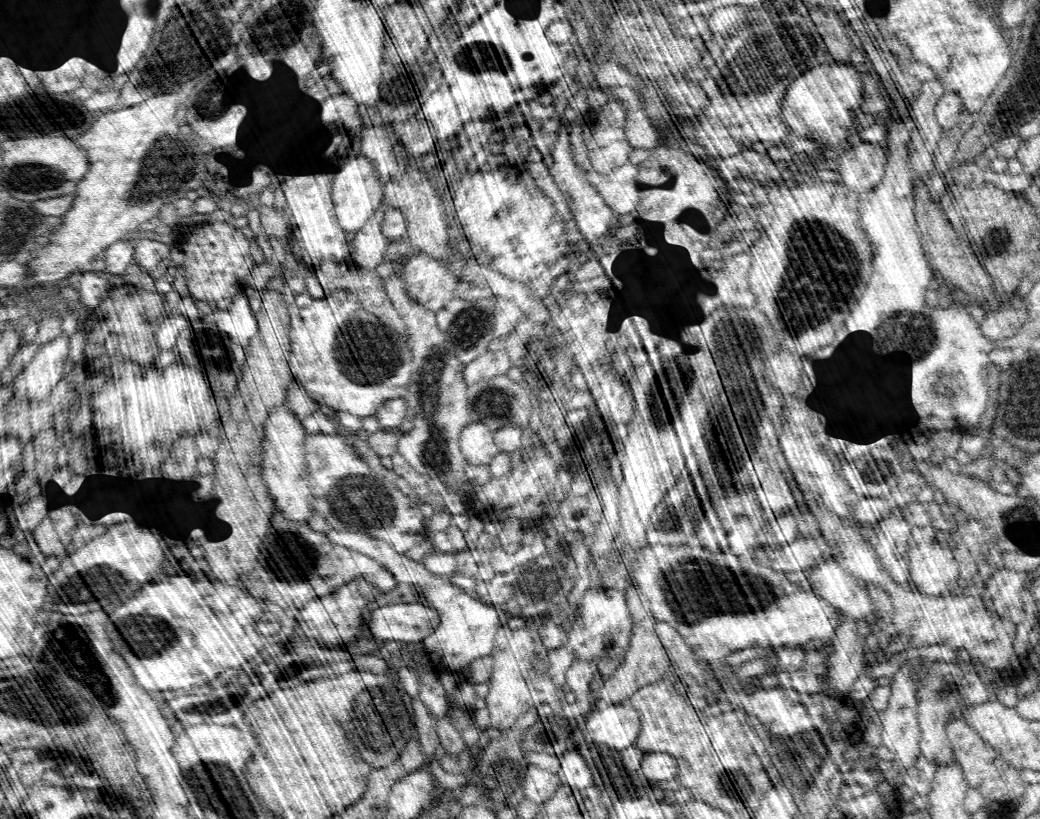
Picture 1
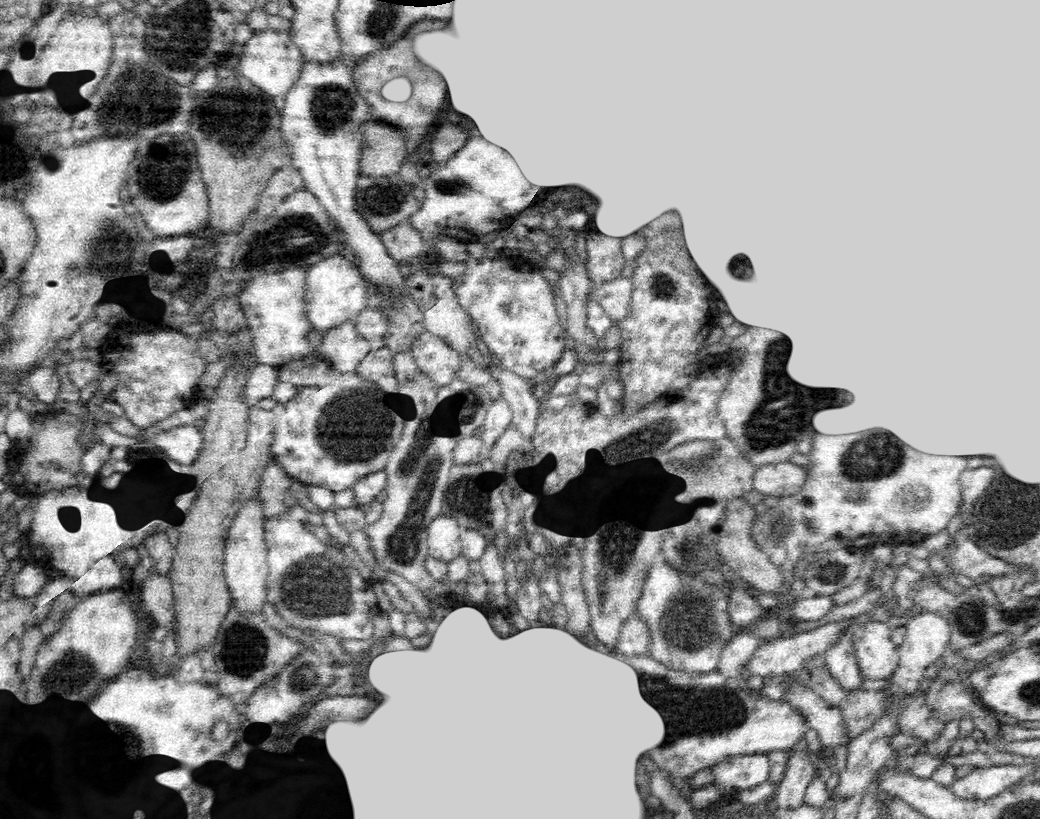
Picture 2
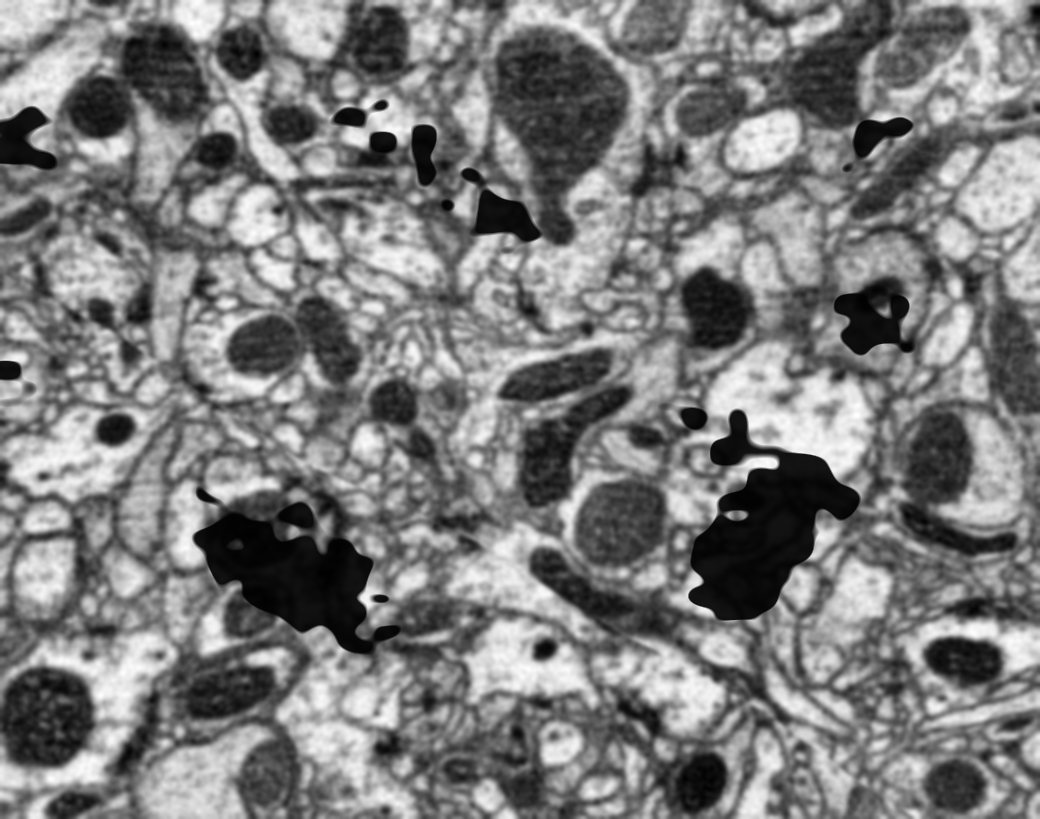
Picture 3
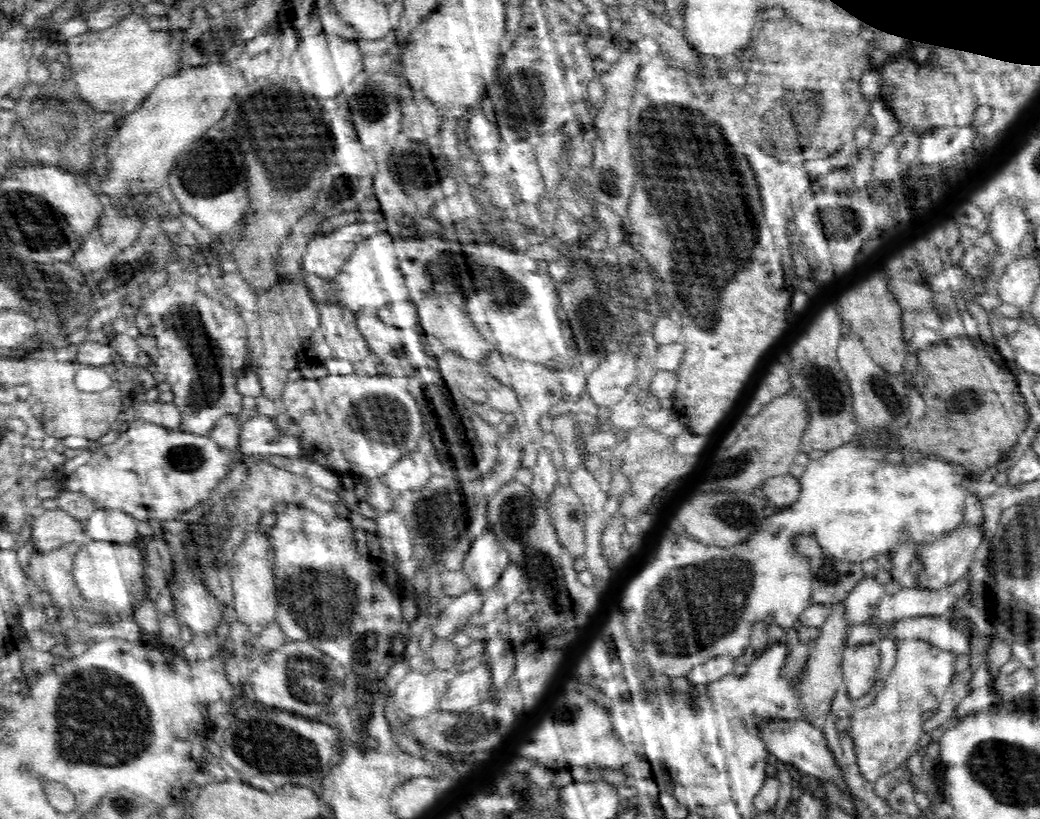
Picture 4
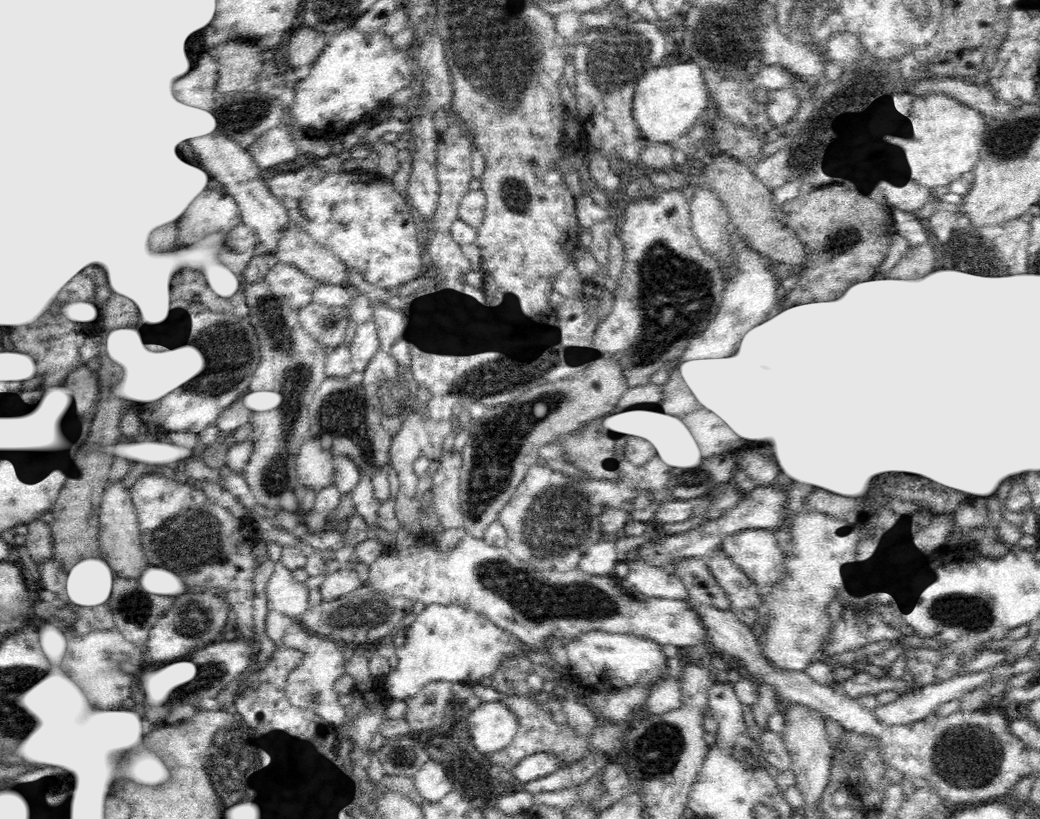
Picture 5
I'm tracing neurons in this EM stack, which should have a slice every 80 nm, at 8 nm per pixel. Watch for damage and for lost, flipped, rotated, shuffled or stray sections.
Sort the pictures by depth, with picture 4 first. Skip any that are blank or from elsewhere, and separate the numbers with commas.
4, 3, 5, 2, 1

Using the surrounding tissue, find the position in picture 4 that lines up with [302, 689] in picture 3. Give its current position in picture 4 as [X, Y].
[351, 775]

